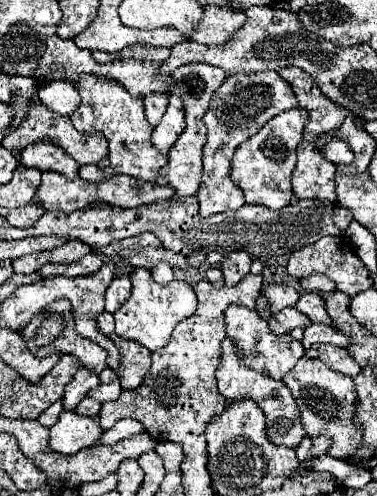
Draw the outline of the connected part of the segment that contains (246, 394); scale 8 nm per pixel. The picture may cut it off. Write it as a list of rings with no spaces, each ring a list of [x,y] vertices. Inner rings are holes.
[[[229,339],[223,341],[221,345],[223,349],[223,359],[221,359],[221,365],[217,369],[217,385],[219,385],[219,393],[227,399],[227,403],[233,403],[233,401],[241,401],[241,399],[251,399],[255,401],[261,411],[265,413],[265,419],[267,419],[267,437],[269,441],[277,443],[277,445],[287,445],[291,449],[295,449],[301,439],[305,437],[305,429],[301,425],[301,417],[299,417],[299,409],[297,409],[297,403],[293,399],[293,395],[289,393],[287,385],[283,381],[275,381],[271,377],[265,377],[257,371],[249,371],[245,369],[241,363],[239,363],[239,357],[237,357],[237,347],[231,345]]]

